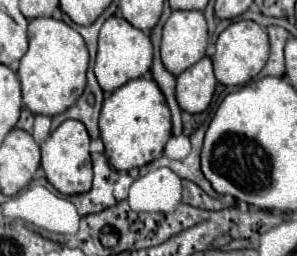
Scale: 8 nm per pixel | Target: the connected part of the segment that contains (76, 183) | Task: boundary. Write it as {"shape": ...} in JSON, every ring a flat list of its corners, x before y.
{"shape":[[65,120,43,144,41,144,41,168,45,170,47,182,65,196,75,196,91,190,93,180,93,166,91,166,91,154,89,154,89,134,87,128,79,120]]}

